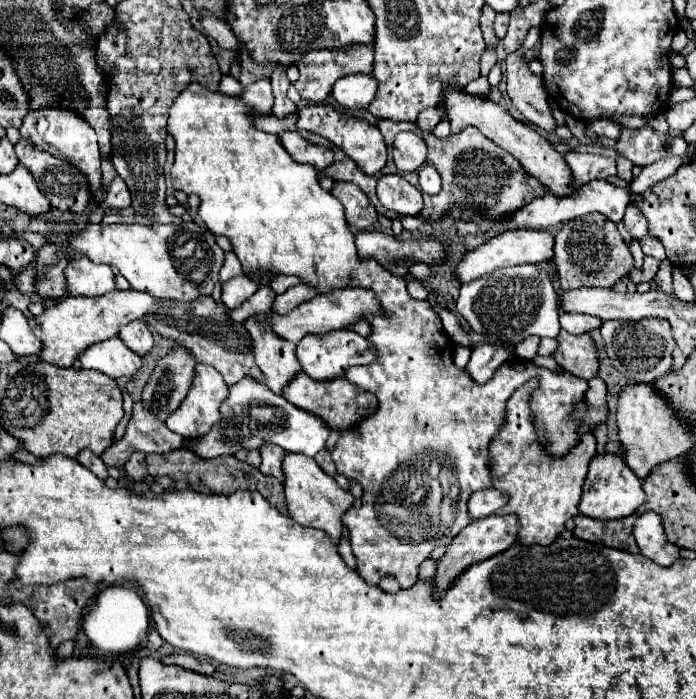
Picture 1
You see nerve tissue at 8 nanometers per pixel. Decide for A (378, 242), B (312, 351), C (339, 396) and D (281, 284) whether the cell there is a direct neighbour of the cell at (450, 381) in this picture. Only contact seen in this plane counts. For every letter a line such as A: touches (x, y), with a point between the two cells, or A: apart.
A: touches (374, 259)
B: touches (375, 350)
C: touches (366, 416)
D: touches (291, 274)

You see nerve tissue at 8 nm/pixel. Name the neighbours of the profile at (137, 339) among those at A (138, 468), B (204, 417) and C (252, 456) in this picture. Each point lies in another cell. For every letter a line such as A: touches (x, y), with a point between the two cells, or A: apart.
A: apart
B: apart
C: apart

